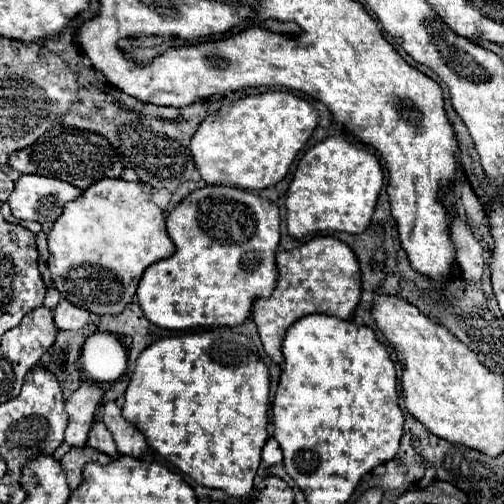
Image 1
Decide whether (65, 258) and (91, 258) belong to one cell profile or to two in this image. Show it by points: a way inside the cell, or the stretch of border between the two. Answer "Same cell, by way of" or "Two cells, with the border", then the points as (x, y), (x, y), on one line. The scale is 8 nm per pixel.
Same cell, by way of (78, 258)

